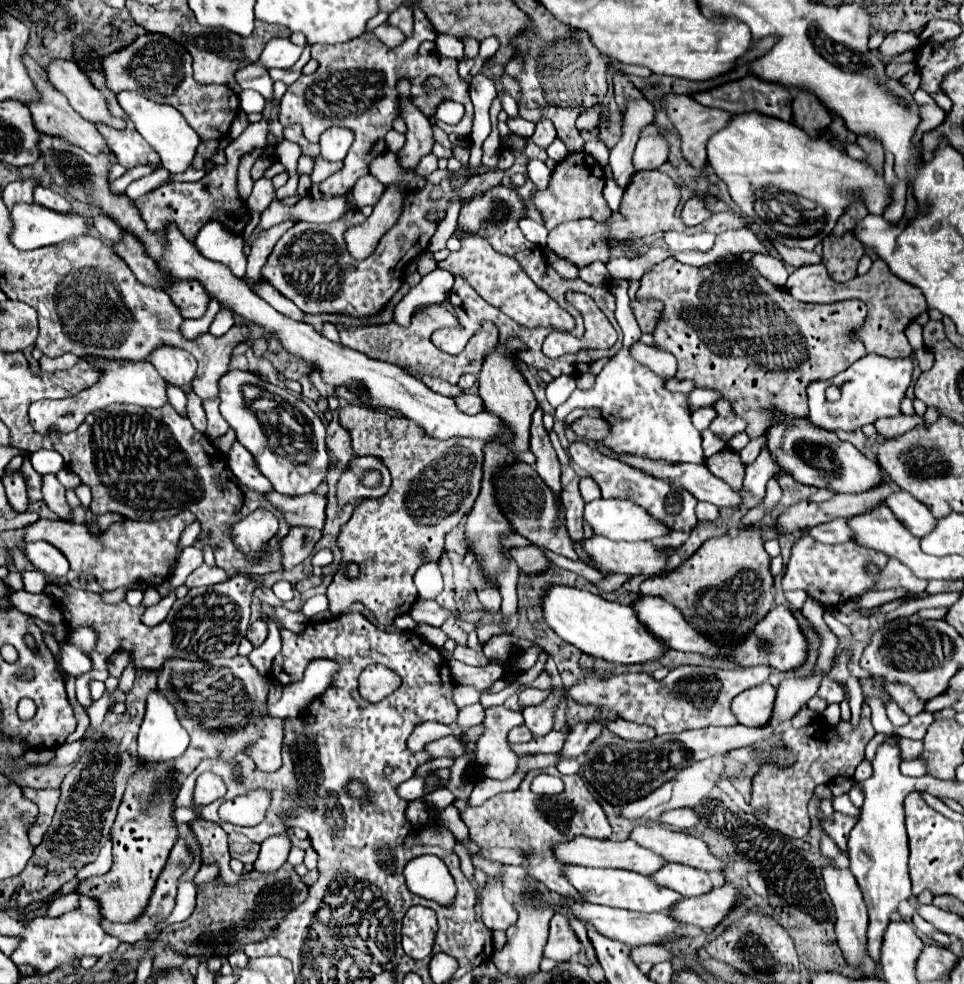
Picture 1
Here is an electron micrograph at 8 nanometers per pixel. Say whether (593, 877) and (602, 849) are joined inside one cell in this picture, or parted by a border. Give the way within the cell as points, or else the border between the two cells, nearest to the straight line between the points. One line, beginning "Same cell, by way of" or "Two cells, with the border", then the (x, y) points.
Two cells, with the border (565, 864), (582, 865), (588, 868), (631, 870), (632, 872), (650, 877)

